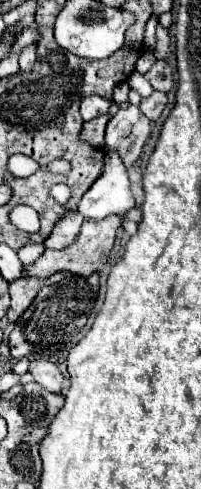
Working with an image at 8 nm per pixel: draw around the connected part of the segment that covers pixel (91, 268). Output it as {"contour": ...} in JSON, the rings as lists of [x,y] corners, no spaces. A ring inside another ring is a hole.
{"contour":[[[112,214],[110,218],[104,218],[102,222],[84,220],[84,226],[82,226],[84,230],[82,230],[82,234],[78,236],[78,240],[76,240],[72,246],[68,246],[68,248],[64,248],[64,250],[46,250],[34,264],[24,266],[22,276],[24,276],[24,278],[28,278],[28,276],[50,278],[52,274],[62,272],[62,270],[70,270],[70,272],[74,272],[74,274],[78,274],[78,276],[90,276],[90,274],[94,274],[94,272],[98,272],[98,270],[100,270],[100,260],[102,260],[102,266],[104,266],[106,260],[108,260],[106,254],[110,254],[110,250],[112,250],[112,246],[114,246],[116,230],[118,230],[120,224],[122,224],[122,218],[118,218],[118,216],[114,216],[114,214]]]}

